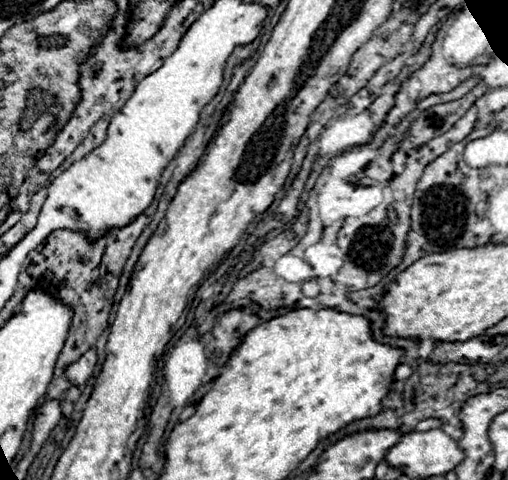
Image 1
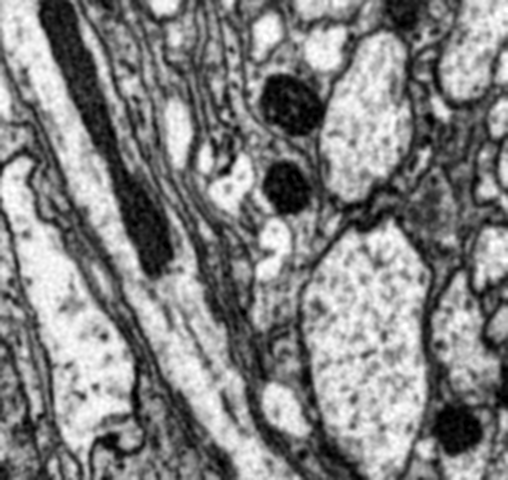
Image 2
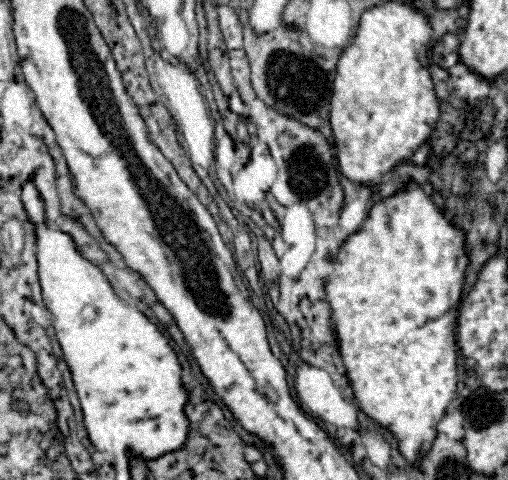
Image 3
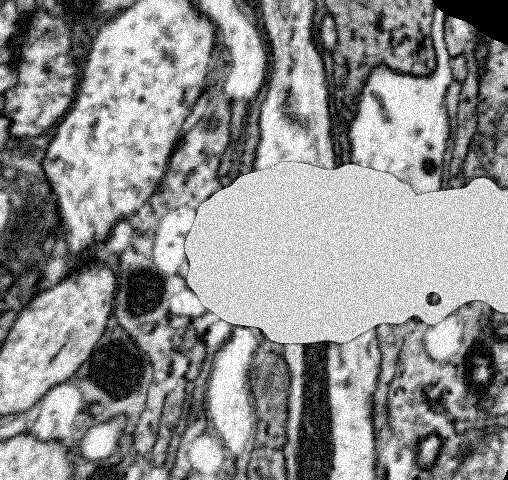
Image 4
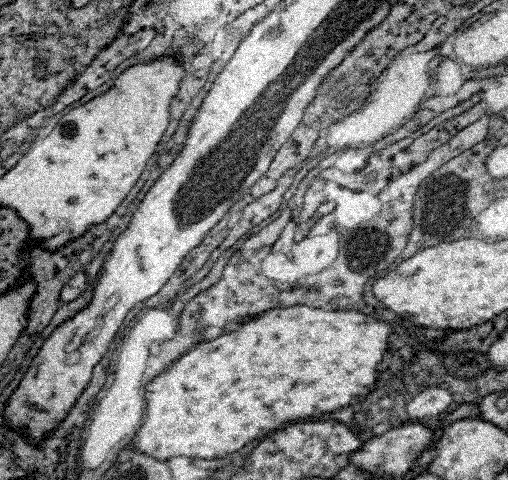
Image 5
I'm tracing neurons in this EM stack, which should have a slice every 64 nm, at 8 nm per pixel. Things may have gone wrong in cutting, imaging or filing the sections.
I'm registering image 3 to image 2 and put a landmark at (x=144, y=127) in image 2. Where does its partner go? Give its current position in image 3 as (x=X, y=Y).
(x=159, y=126)

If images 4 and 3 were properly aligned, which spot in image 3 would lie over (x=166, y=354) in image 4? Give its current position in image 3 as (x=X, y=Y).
(x=256, y=107)

